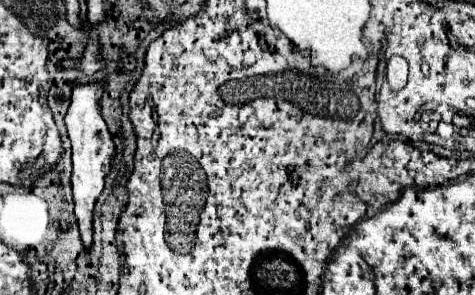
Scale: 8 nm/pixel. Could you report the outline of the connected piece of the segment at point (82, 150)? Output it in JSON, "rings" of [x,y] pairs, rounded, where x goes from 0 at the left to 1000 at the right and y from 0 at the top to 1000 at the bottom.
{"rings":[[[219,271],[189,278],[189,285],[160,285],[152,305],[152,346],[147,346],[143,386],[135,400],[143,461],[152,481],[152,549],[156,549],[152,644],[156,644],[156,692],[160,692],[156,725],[164,739],[173,820],[181,827],[181,841],[189,841],[189,827],[194,827],[194,705],[219,637],[219,597],[227,590],[232,549],[240,529],[240,481],[236,481],[236,461],[232,461],[227,427],[211,380],[219,285],[223,285]]]}

